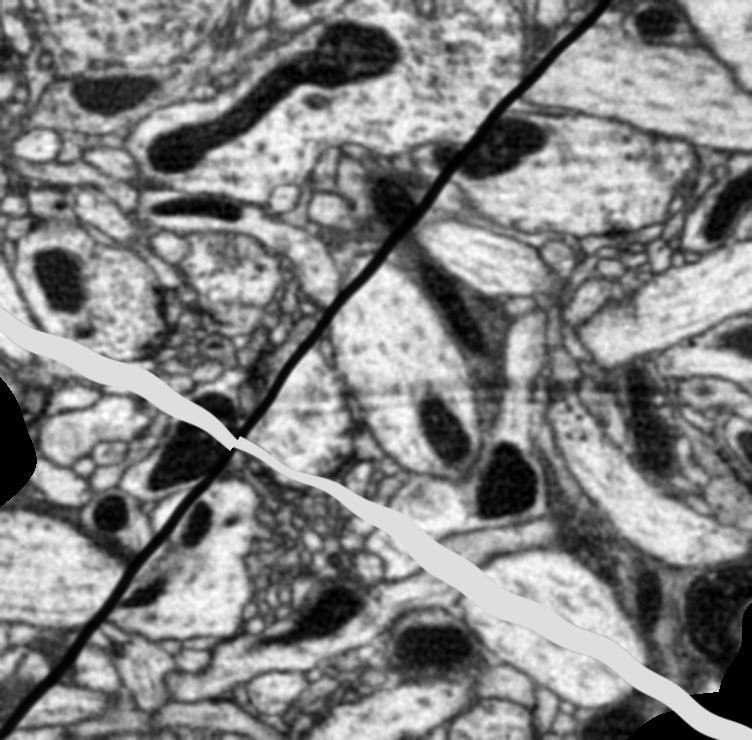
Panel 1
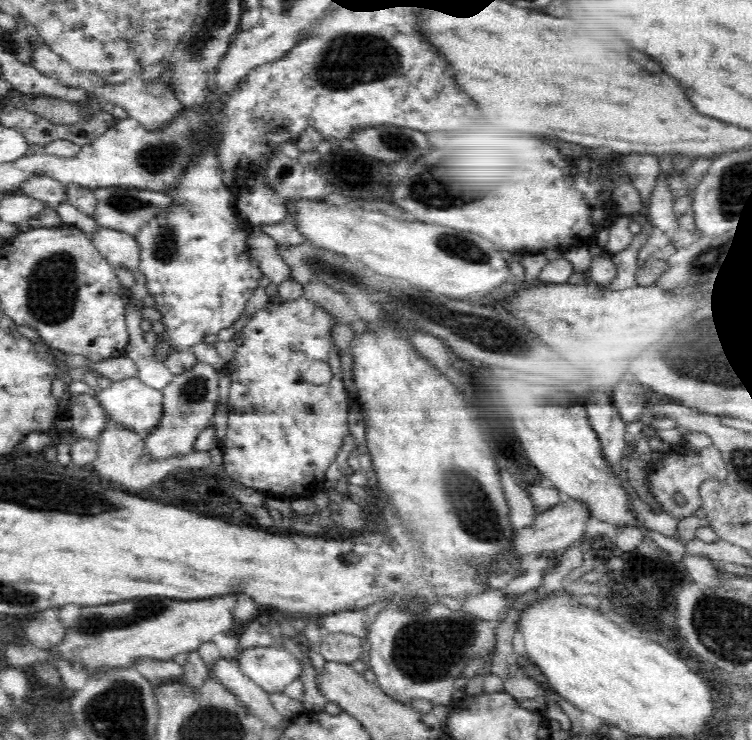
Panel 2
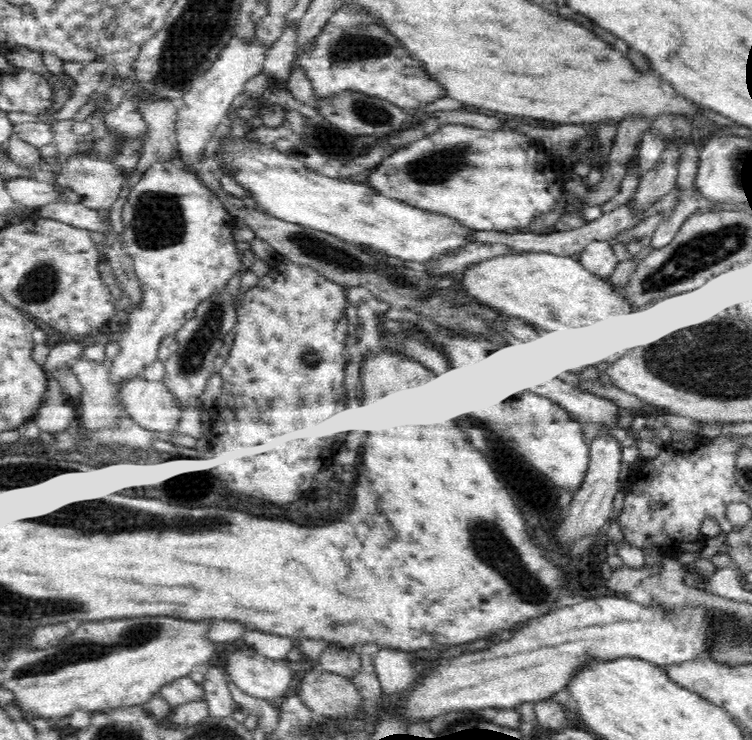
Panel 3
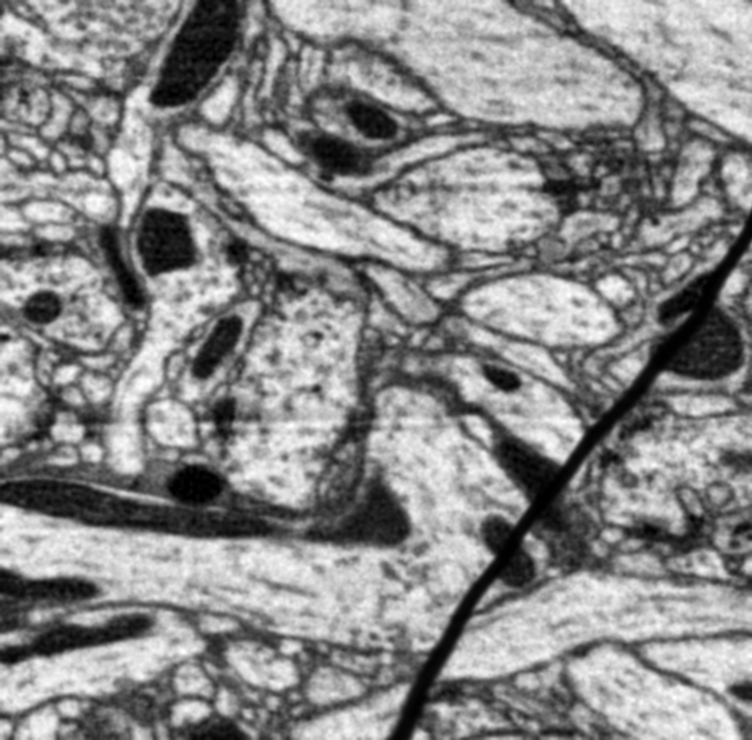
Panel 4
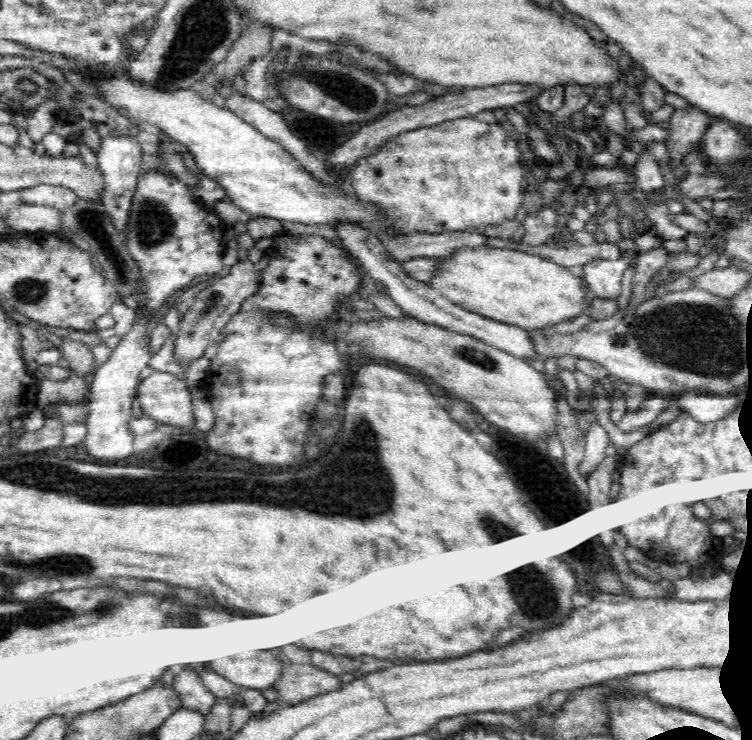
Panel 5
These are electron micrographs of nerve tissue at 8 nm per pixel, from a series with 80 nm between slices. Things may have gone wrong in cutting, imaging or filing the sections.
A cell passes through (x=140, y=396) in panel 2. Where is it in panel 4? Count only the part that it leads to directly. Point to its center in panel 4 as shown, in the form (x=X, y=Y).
(x=173, y=425)

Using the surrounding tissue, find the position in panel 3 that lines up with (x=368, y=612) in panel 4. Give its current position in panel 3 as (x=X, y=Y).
(x=355, y=615)

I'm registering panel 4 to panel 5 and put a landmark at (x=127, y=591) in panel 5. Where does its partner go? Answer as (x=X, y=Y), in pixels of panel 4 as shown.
(x=138, y=615)

